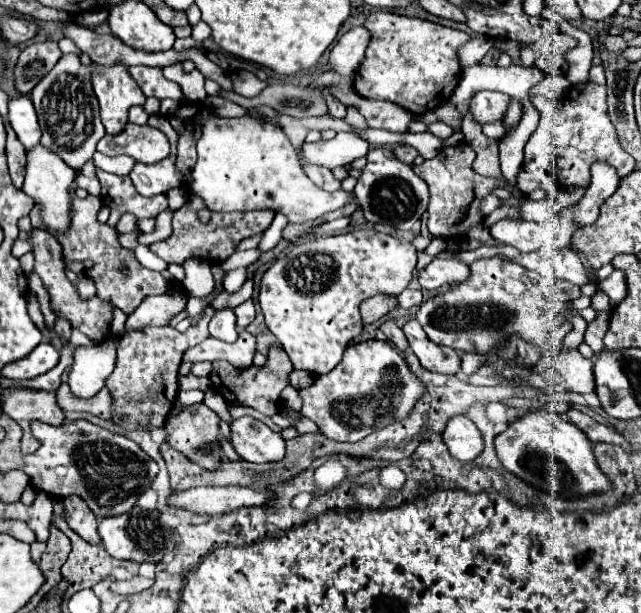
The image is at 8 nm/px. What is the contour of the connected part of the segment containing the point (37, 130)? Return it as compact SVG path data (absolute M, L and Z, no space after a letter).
M19 97L9 101L9 119L11 127L17 133L23 147L29 151L29 147L35 147L41 139L41 127L37 123L35 107L29 97Z

